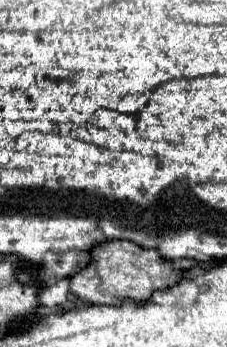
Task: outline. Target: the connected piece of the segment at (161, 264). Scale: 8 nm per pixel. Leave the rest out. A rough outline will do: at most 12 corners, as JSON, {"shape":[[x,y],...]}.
{"shape":[[128,241],[96,243],[68,279],[86,303],[146,301],[182,279]]}

